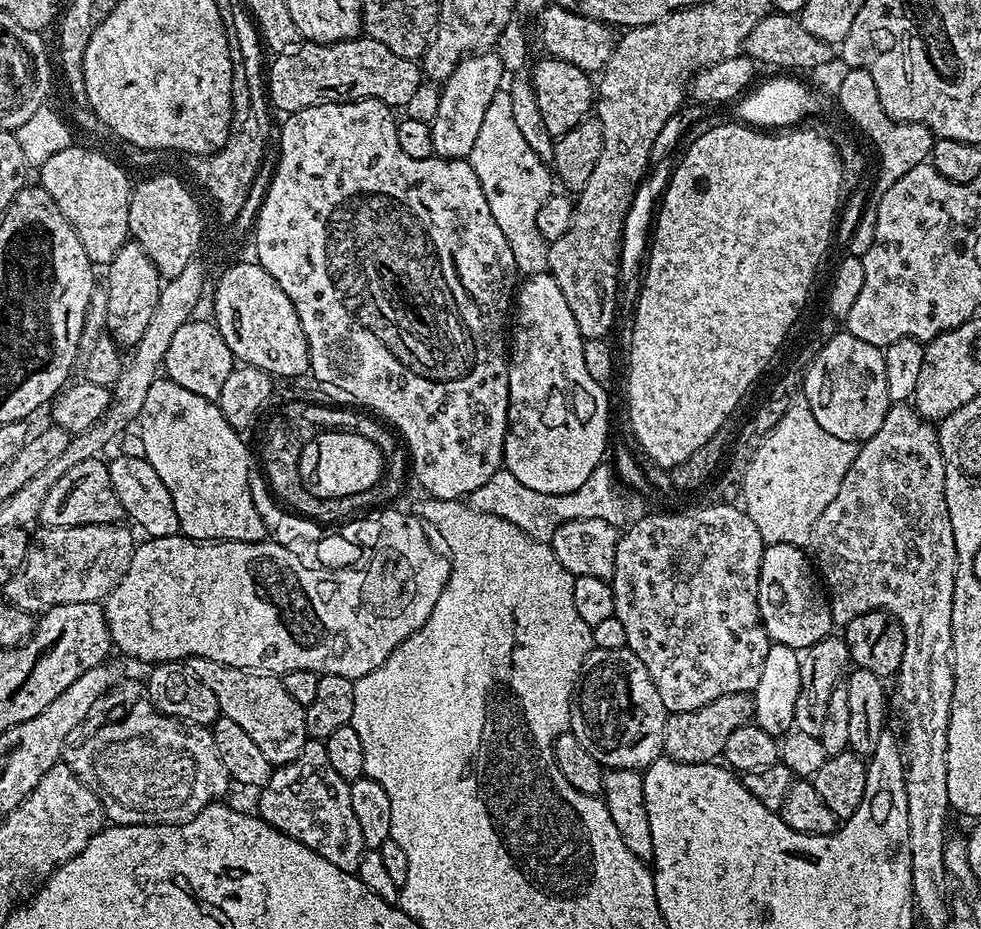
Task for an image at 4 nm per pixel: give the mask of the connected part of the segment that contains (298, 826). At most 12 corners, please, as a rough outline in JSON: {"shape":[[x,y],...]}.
{"shape":[[307,740],[259,789],[258,815],[359,873],[350,783]]}

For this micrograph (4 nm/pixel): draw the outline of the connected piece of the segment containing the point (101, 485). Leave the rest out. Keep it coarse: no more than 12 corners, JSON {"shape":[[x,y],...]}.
{"shape":[[107,463],[71,467],[46,494],[45,528],[118,524]]}

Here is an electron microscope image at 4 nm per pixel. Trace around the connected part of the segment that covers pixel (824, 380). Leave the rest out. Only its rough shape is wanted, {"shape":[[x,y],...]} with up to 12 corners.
{"shape":[[847,330],[802,394],[818,426],[863,442],[890,407],[881,349]]}

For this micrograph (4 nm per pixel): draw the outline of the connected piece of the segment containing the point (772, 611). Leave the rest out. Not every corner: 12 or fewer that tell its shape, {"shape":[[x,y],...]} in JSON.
{"shape":[[769,544],[759,614],[769,639],[803,652],[834,630],[799,545]]}

